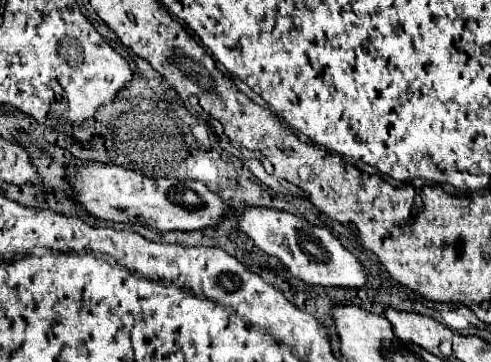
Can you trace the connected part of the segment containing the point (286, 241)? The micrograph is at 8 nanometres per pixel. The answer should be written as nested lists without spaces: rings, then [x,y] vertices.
[[[244,206],[242,216],[238,216],[238,230],[252,238],[260,250],[278,258],[292,272],[292,276],[300,278],[306,284],[350,288],[360,288],[366,284],[366,272],[362,270],[358,258],[350,254],[326,228],[310,224],[296,214],[276,208]]]

